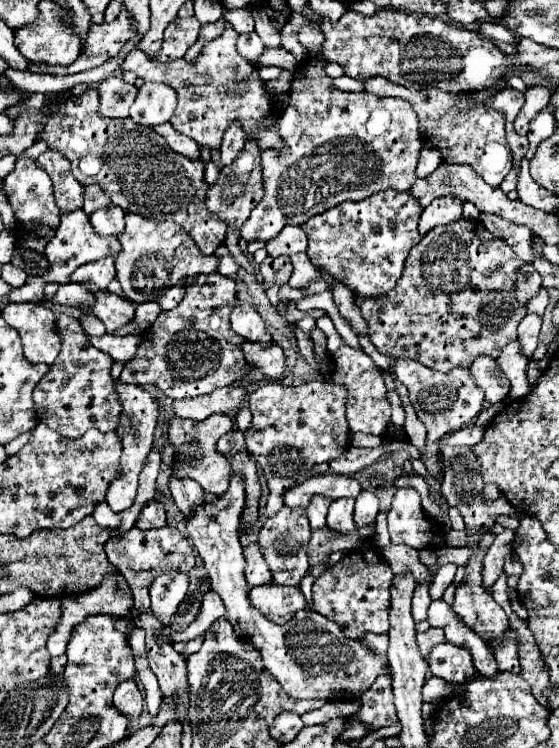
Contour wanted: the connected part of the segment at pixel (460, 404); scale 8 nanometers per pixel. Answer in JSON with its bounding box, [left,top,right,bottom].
[388,358,484,442]

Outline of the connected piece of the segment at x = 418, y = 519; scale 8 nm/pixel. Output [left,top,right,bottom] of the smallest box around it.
[388,488,442,550]

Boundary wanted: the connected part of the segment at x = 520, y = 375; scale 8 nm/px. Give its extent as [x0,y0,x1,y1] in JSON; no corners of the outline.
[496,342,530,400]

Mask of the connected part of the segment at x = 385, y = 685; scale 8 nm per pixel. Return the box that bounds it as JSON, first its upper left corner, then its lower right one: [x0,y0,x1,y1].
[352,672,398,732]

